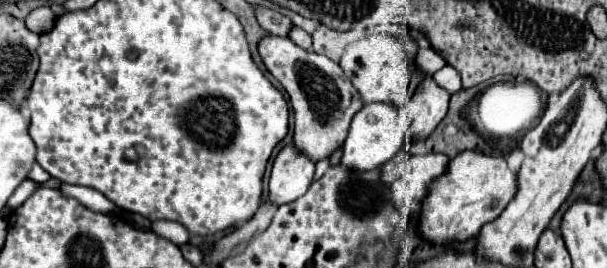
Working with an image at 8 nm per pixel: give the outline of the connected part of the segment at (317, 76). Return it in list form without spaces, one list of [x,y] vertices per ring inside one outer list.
[[[264,36],[258,46],[266,70],[282,84],[290,96],[294,110],[294,146],[300,154],[306,154],[312,162],[330,158],[338,150],[348,134],[354,114],[364,106],[364,102],[354,94],[354,86],[346,82],[342,68],[326,56],[312,50],[300,50],[294,42],[280,36]]]

